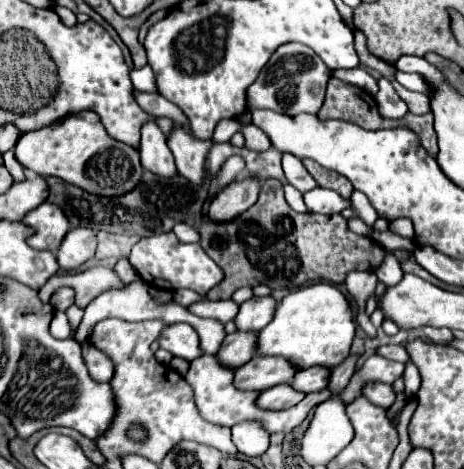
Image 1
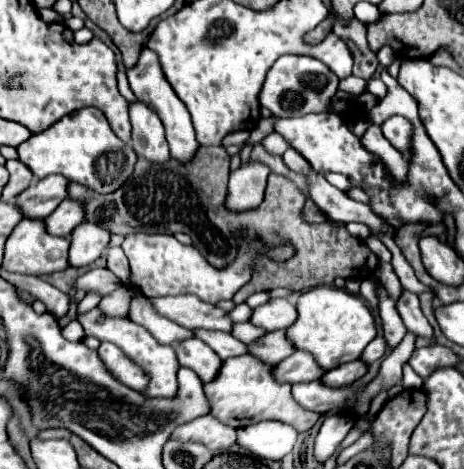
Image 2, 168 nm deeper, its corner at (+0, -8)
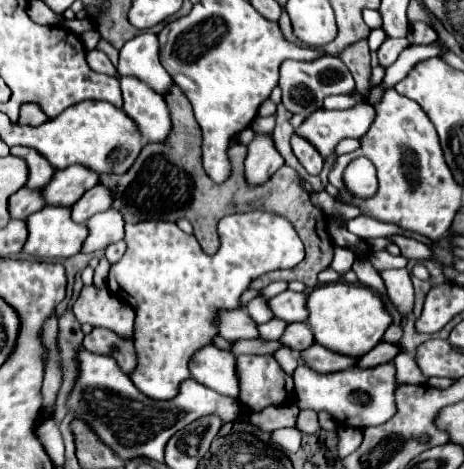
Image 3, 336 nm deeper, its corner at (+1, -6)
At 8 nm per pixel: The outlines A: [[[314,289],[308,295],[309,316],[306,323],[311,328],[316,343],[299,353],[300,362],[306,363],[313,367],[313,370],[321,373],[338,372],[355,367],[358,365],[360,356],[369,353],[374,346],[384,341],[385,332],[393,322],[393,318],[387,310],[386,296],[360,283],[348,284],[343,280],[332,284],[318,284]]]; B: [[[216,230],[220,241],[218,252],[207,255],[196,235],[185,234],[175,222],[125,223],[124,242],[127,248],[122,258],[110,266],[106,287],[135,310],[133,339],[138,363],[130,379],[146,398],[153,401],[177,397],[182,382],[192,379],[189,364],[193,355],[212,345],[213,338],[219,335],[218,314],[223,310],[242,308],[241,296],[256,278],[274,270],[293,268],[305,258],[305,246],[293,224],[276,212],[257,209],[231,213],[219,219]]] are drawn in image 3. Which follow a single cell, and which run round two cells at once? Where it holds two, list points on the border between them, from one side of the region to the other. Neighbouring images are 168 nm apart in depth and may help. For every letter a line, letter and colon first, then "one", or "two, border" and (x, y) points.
A: two, border (316, 343), (325, 345), (338, 353), (353, 355), (358, 358)
B: one

